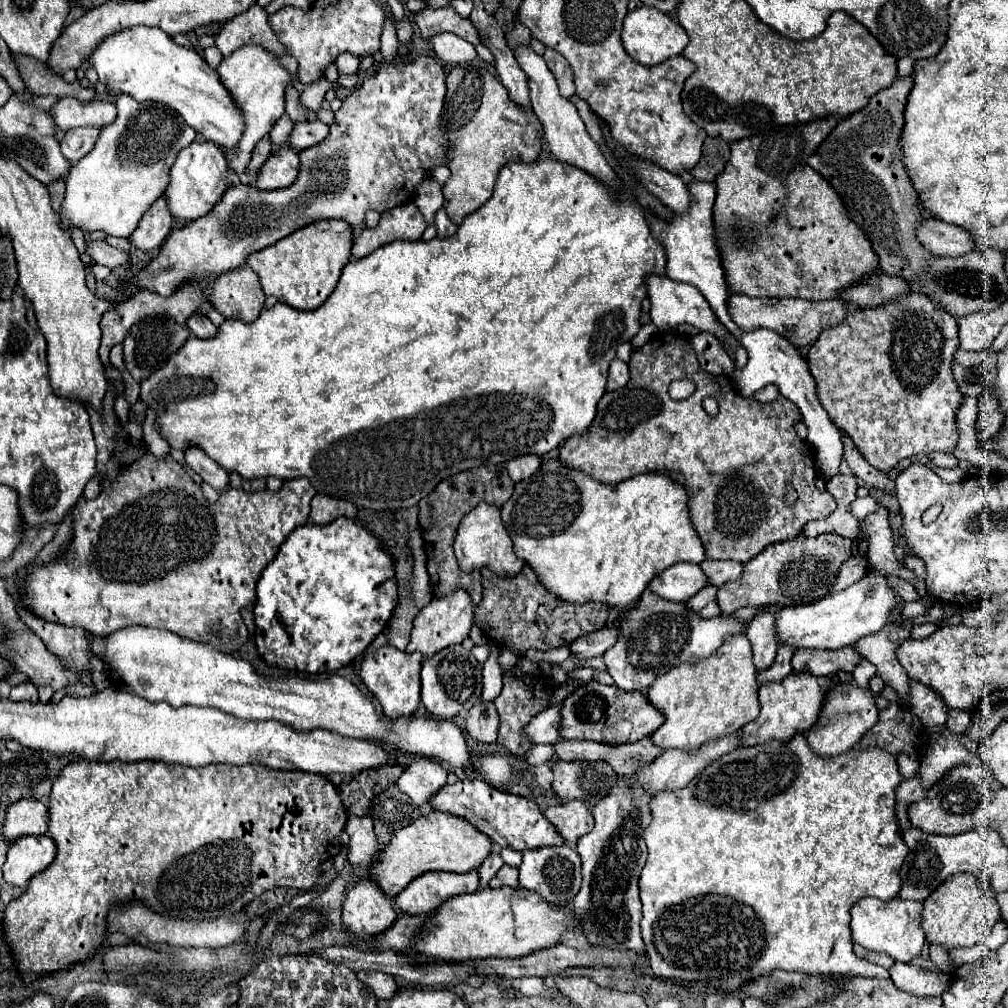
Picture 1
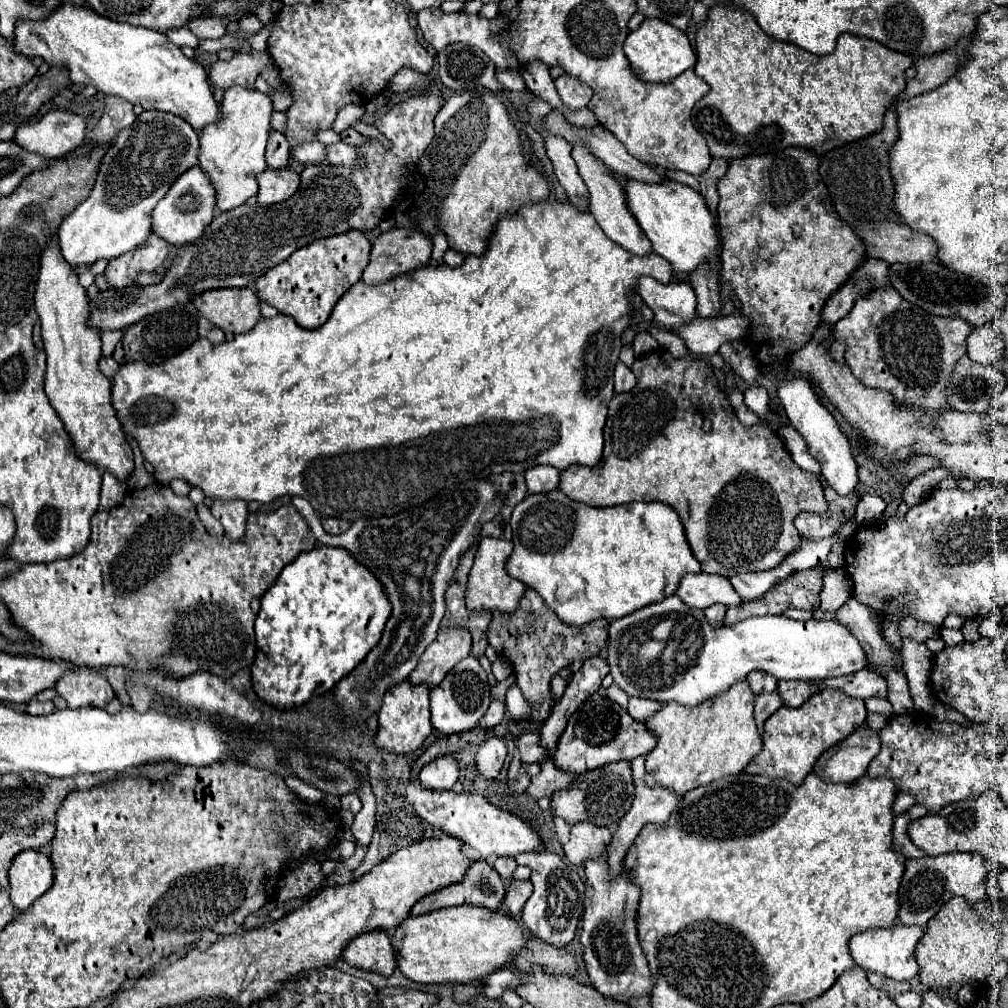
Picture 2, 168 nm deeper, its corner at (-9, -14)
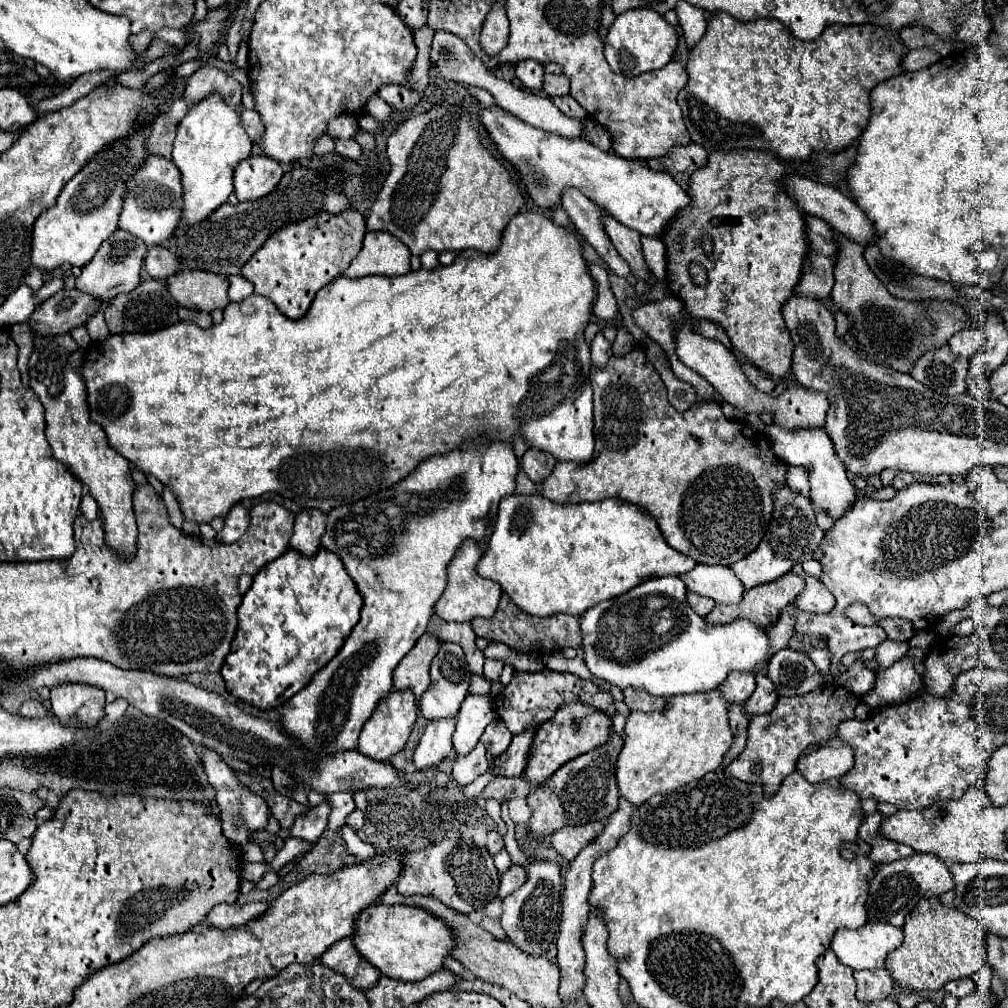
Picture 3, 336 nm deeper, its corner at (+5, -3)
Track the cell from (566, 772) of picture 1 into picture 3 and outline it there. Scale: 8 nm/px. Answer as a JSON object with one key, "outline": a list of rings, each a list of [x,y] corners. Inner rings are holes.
{"outline":[[[610,728],[610,740],[570,762],[552,774],[546,782],[536,786],[528,794],[528,806],[532,808],[528,832],[540,842],[544,836],[558,832],[564,826],[582,826],[594,820],[604,822],[618,808],[618,788],[616,788],[616,758],[622,750],[622,738],[614,728]]]}

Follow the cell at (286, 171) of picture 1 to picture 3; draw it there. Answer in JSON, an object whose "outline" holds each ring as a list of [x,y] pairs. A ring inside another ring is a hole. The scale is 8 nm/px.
{"outline":[[[248,156],[234,170],[234,194],[240,202],[268,196],[282,178],[282,168],[268,156]]]}

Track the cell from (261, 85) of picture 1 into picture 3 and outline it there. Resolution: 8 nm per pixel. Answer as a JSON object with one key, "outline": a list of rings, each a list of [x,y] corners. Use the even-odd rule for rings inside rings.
{"outline":[[[210,94],[200,104],[192,106],[188,114],[178,124],[178,134],[174,140],[172,162],[182,174],[182,188],[184,188],[184,208],[182,208],[182,226],[198,224],[206,220],[220,204],[228,200],[234,192],[234,168],[238,162],[250,156],[252,142],[244,128],[240,126],[240,110],[232,108],[224,102],[222,96]]]}

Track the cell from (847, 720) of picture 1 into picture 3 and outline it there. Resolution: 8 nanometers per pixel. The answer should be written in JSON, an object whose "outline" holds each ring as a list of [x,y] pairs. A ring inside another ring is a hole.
{"outline":[[[840,738],[828,740],[824,744],[810,746],[800,758],[796,770],[810,782],[826,782],[834,778],[842,778],[854,766],[854,754],[848,744]]]}

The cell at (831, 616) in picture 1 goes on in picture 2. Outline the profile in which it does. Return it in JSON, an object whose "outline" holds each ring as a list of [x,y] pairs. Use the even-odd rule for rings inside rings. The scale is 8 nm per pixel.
{"outline":[[[676,595],[672,597],[666,597],[664,601],[660,603],[654,603],[654,605],[648,605],[644,609],[638,609],[622,619],[616,619],[610,623],[610,629],[608,629],[608,663],[610,663],[610,675],[614,677],[614,683],[624,689],[628,695],[632,697],[642,697],[642,699],[654,699],[654,701],[660,701],[660,703],[668,703],[668,701],[678,701],[682,705],[698,705],[706,699],[712,699],[714,695],[720,695],[724,693],[730,685],[734,685],[736,681],[742,681],[752,669],[762,669],[770,675],[774,675],[776,679],[828,679],[828,677],[840,677],[840,675],[848,675],[848,673],[854,673],[854,671],[860,671],[864,669],[868,663],[866,663],[866,657],[862,657],[862,647],[860,643],[856,641],[856,637],[852,635],[852,631],[838,623],[838,621],[816,621],[816,619],[808,619],[808,621],[794,621],[794,619],[788,619],[784,615],[776,615],[776,617],[750,617],[750,619],[744,619],[736,625],[730,625],[730,627],[720,627],[720,629],[712,629],[710,623],[706,621],[704,613],[700,609],[690,609],[686,607]]]}

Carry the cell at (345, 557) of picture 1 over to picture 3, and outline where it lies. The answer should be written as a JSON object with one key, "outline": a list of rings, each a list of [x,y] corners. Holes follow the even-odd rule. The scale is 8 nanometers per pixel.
{"outline":[[[322,548],[314,558],[306,558],[296,550],[284,552],[254,576],[252,588],[242,598],[232,652],[224,660],[224,670],[220,670],[226,690],[234,698],[262,710],[282,706],[304,686],[308,686],[312,676],[336,656],[344,640],[350,636],[354,624],[360,620],[360,608],[362,598],[340,558],[336,558],[332,552]]]}

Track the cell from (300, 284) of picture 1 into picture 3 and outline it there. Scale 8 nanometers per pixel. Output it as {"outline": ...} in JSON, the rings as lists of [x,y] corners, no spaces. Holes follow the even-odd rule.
{"outline":[[[358,210],[340,214],[318,212],[306,220],[288,224],[276,230],[254,252],[252,260],[242,268],[242,276],[254,284],[254,292],[270,298],[276,308],[288,318],[302,318],[316,292],[340,276],[362,248],[366,220]]]}

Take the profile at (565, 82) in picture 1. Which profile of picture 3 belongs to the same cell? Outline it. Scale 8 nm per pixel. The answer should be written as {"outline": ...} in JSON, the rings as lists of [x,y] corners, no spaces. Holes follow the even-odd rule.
{"outline":[[[546,74],[544,76],[544,92],[550,96],[550,98],[556,98],[556,96],[566,96],[570,94],[570,82],[564,74],[556,76],[556,74]]]}

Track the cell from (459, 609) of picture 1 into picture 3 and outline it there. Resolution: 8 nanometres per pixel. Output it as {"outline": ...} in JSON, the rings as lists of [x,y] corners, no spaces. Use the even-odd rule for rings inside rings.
{"outline":[[[424,634],[414,644],[414,648],[404,656],[404,660],[394,668],[394,688],[396,690],[412,690],[416,700],[426,692],[430,684],[428,668],[432,658],[436,656],[440,642],[434,636]]]}

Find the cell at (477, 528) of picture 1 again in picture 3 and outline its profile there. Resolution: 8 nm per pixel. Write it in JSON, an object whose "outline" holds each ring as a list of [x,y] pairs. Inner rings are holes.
{"outline":[[[464,540],[464,544],[458,548],[456,556],[452,558],[452,564],[448,566],[448,584],[446,584],[440,600],[436,602],[436,614],[440,614],[442,620],[446,620],[446,622],[470,622],[476,616],[482,616],[482,618],[494,616],[498,600],[502,596],[502,590],[496,582],[478,576],[476,564],[480,558],[482,558],[480,546],[472,540]]]}

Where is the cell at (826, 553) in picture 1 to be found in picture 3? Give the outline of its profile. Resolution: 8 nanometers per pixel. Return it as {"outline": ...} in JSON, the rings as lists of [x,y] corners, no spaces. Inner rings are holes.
{"outline":[[[788,572],[786,576],[774,580],[774,582],[768,582],[764,586],[756,586],[756,588],[750,588],[746,590],[744,594],[744,600],[736,606],[726,606],[726,604],[716,604],[714,610],[704,618],[706,624],[730,624],[732,620],[738,620],[738,618],[746,618],[746,620],[752,620],[754,624],[760,624],[760,628],[768,628],[772,624],[778,622],[782,610],[794,602],[794,598],[804,590],[804,580],[794,574],[794,572]]]}

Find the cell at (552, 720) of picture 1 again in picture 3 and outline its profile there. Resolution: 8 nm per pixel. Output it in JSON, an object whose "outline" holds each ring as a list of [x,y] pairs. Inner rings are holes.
{"outline":[[[492,720],[486,726],[486,730],[484,730],[482,738],[480,738],[480,742],[488,748],[488,752],[494,758],[500,756],[502,752],[506,752],[506,748],[510,746],[510,740],[512,740],[512,734],[508,732],[508,728],[504,726],[502,720]]]}

